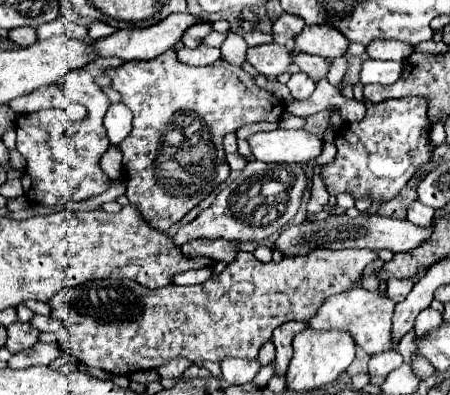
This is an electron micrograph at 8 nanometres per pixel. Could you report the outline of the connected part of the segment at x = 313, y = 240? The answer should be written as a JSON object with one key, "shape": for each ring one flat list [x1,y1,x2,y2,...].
{"shape":[[332,215,324,221,310,221,310,223,300,223,300,225,288,225,278,239,272,243,272,251,280,251,284,257,290,255,308,255,310,251,318,249,318,247,330,247,330,249,390,249,392,253,400,253,400,251,410,251,414,247,418,247,420,243,424,243,430,233,432,233,432,225,430,227,418,227,410,221,400,221,400,219,392,219,392,217,380,217,380,215,362,215,362,217,348,217,348,215]]}

